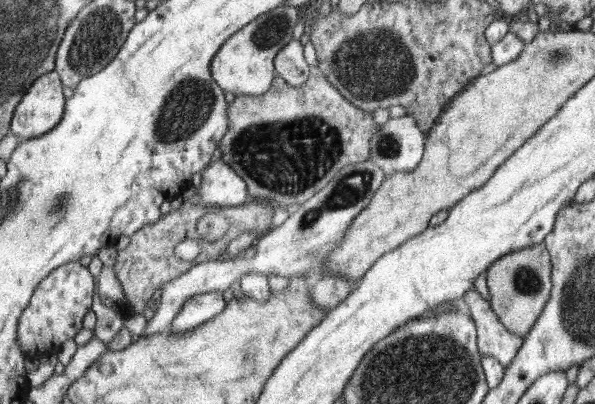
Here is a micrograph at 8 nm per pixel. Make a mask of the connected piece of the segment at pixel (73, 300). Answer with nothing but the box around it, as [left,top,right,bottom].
[17,261,94,358]

